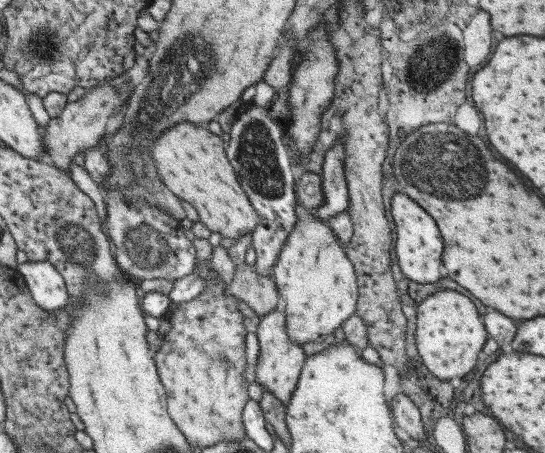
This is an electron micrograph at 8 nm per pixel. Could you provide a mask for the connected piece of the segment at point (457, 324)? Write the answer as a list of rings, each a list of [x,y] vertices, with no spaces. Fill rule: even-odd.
[[[441,290],[431,294],[417,306],[415,342],[423,366],[439,380],[453,376],[465,376],[477,362],[477,354],[483,348],[487,334],[479,322],[479,314],[469,298],[453,290]]]

